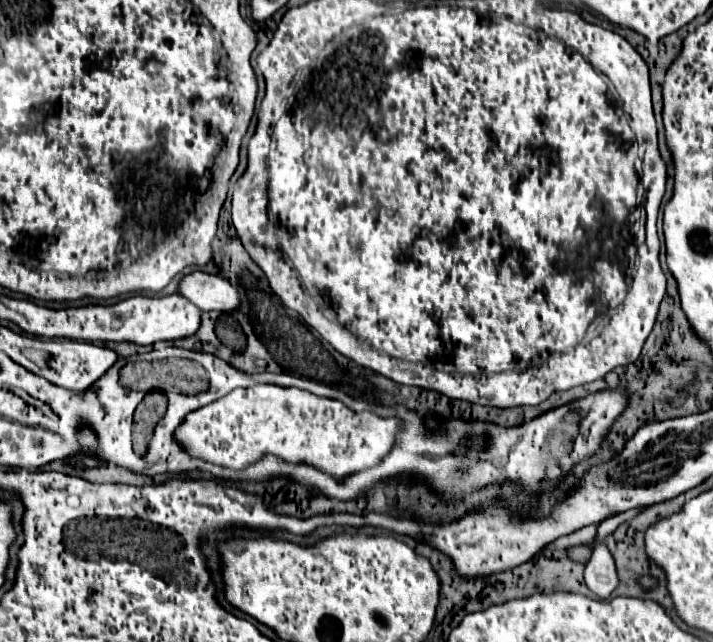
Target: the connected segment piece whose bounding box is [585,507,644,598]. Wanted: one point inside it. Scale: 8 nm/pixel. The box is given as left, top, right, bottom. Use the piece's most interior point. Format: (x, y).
(601, 578)

